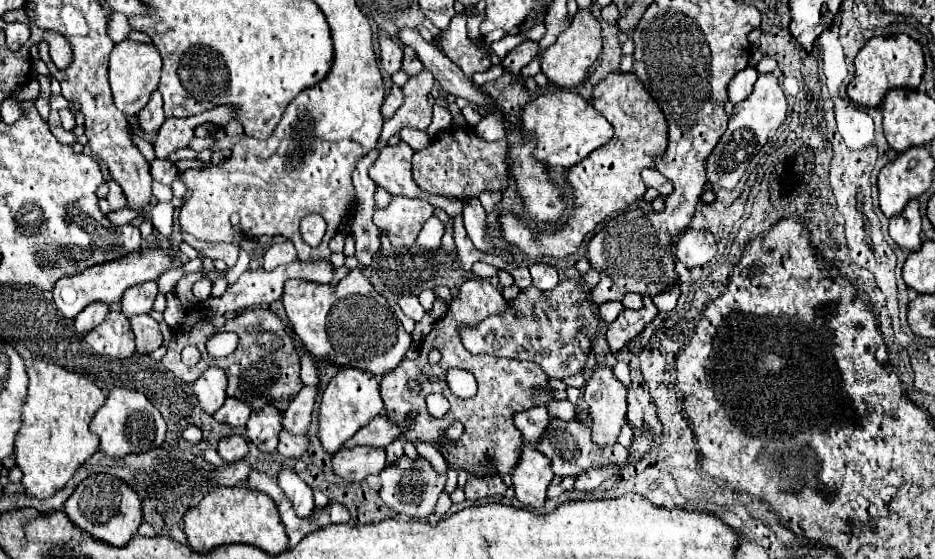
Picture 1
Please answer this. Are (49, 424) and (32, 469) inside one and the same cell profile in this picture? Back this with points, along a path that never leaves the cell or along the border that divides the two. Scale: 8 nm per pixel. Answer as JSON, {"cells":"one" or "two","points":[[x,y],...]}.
{"cells":"one","points":[[41,446]]}

